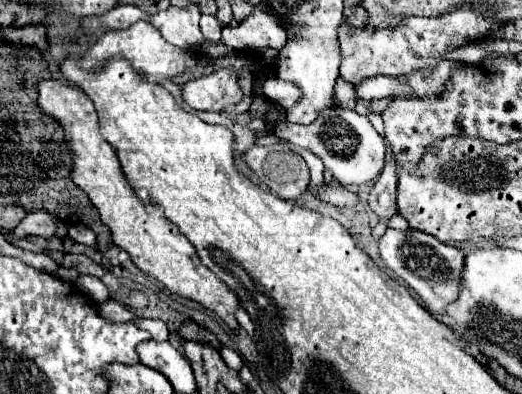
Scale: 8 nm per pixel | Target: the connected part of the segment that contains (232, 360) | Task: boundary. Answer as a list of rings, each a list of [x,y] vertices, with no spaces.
[[[221,347],[219,353],[221,353],[221,357],[223,357],[223,361],[225,361],[225,365],[227,365],[229,369],[239,371],[239,369],[243,367],[243,361],[241,361],[240,355],[237,355],[233,349],[229,349],[229,347]]]

